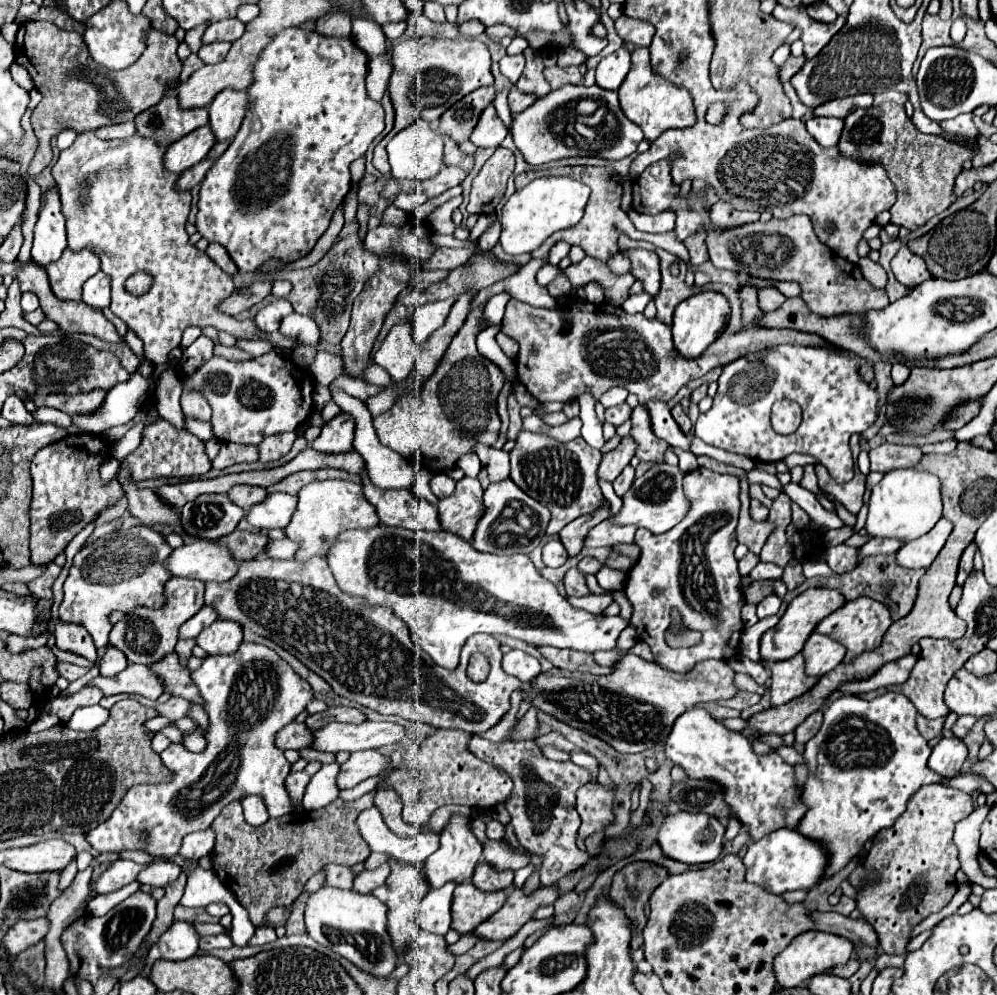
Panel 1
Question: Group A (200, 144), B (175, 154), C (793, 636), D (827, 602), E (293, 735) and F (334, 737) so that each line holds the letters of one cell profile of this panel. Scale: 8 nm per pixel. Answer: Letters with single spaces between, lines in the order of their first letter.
A B
C D
E
F

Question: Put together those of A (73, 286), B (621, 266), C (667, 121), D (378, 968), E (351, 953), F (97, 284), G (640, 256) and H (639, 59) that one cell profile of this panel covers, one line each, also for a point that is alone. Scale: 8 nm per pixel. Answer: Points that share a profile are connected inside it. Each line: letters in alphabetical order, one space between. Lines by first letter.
A
B
C H
D E
F
G

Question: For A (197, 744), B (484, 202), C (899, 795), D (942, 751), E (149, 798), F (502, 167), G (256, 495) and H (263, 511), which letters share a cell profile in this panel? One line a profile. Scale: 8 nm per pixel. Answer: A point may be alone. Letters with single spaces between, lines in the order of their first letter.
A
B F
C
D
E
G
H

